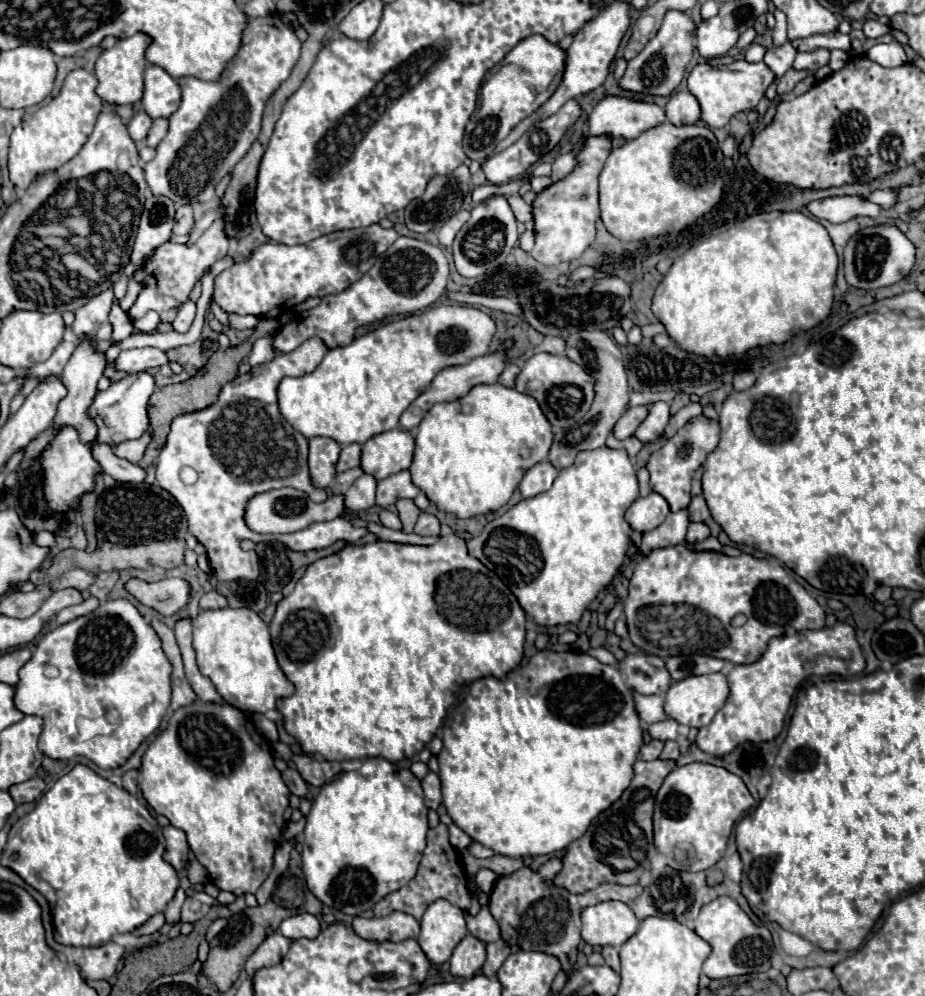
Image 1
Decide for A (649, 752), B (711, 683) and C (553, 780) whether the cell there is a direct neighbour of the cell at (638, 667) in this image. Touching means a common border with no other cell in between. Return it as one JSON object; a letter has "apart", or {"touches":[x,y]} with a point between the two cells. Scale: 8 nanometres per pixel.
{"A":"apart","B":{"touches":[668,688]},"C":{"touches":[624,678]}}

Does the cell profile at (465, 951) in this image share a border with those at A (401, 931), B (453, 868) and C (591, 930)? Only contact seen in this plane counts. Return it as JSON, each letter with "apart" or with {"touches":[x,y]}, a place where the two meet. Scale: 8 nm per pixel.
{"A":"apart","B":"apart","C":"apart"}

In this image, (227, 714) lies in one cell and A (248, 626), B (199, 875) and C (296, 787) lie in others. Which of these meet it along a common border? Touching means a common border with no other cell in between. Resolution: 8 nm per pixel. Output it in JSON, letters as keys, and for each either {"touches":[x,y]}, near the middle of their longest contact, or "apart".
{"A":{"touches":[236,708]},"B":{"touches":[204,867]},"C":{"touches":[285,783]}}

